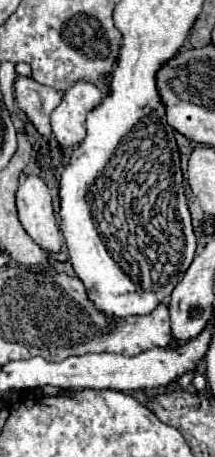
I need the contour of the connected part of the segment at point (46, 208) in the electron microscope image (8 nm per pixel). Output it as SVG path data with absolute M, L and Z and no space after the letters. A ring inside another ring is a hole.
M23 177L17 189L17 211L23 229L41 249L49 253L57 253L61 249L61 235L57 229L51 195L41 177Z

